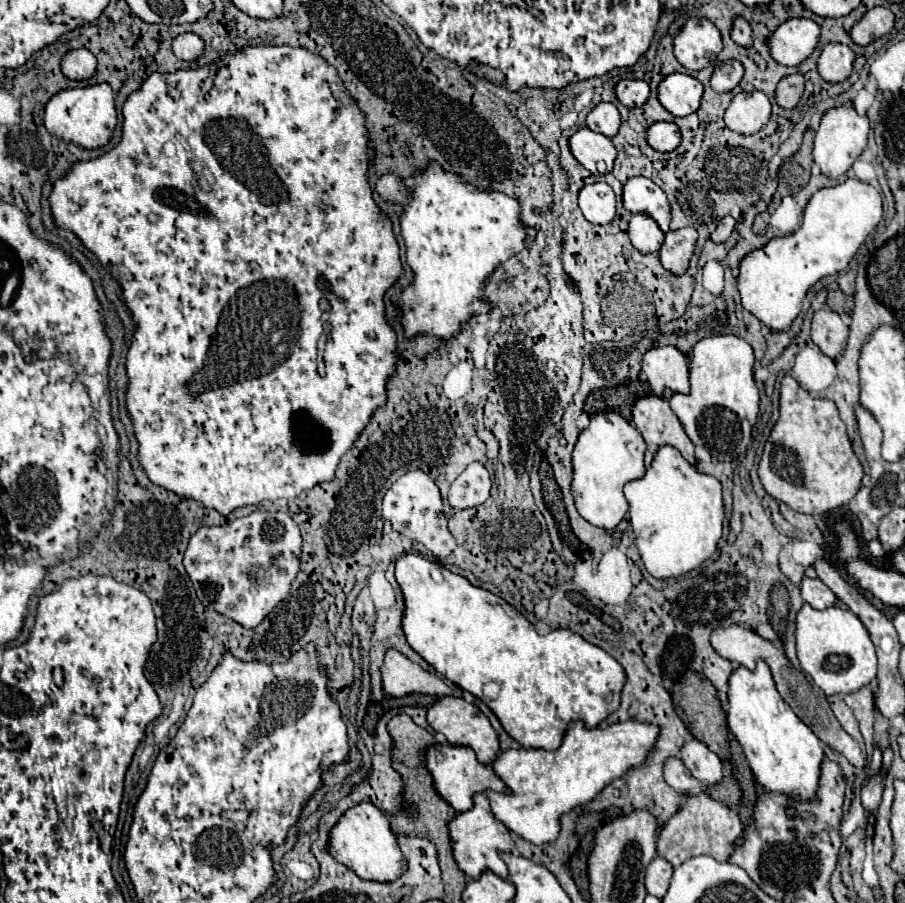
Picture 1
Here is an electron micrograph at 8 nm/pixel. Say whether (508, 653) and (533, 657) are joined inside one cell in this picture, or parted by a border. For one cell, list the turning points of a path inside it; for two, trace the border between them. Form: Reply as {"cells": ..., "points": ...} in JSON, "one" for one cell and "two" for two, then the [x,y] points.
{"cells":"one","points":[[520,662]]}

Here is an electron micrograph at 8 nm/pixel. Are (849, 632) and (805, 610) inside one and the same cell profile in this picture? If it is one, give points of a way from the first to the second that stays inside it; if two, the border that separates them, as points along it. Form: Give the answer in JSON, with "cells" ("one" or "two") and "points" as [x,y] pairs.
{"cells":"one","points":[[828,620]]}

